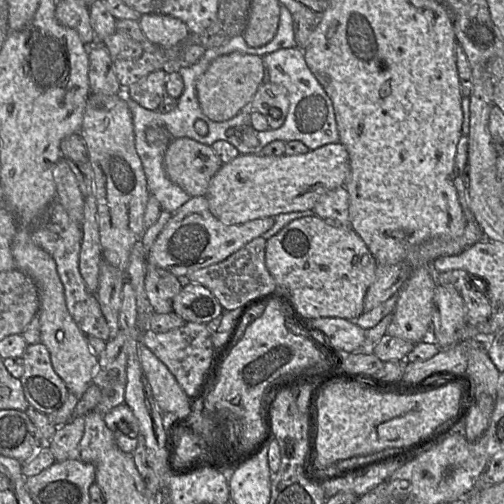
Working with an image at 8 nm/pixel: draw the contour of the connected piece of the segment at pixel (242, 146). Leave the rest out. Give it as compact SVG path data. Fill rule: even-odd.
M283 48L266 54L262 58L269 82L282 85L287 89L290 106L285 122L280 128L268 129L267 131L258 131L252 125L247 125L249 136L254 136L258 140L256 147L251 147L245 141L237 138L238 133L242 133L243 127L239 131L236 130L234 137L228 136L225 141L232 144L240 154L244 155L260 154L262 149L274 140L282 140L286 143L298 140L303 142L310 150L339 142L333 103L309 69L303 50L300 48Z

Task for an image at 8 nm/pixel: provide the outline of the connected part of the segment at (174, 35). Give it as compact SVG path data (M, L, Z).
M142 14L139 19L147 39L162 47L170 47L183 41L189 29L180 19L164 14Z

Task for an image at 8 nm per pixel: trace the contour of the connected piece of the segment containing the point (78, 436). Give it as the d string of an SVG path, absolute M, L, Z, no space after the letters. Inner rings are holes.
M77 417L58 427L52 439L46 441L56 462L80 458L79 444L84 435L84 429L84 417Z

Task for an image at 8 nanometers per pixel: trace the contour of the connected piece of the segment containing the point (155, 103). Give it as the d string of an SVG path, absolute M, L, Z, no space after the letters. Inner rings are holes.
M156 70L127 88L129 96L148 110L156 110L165 96L168 72Z

